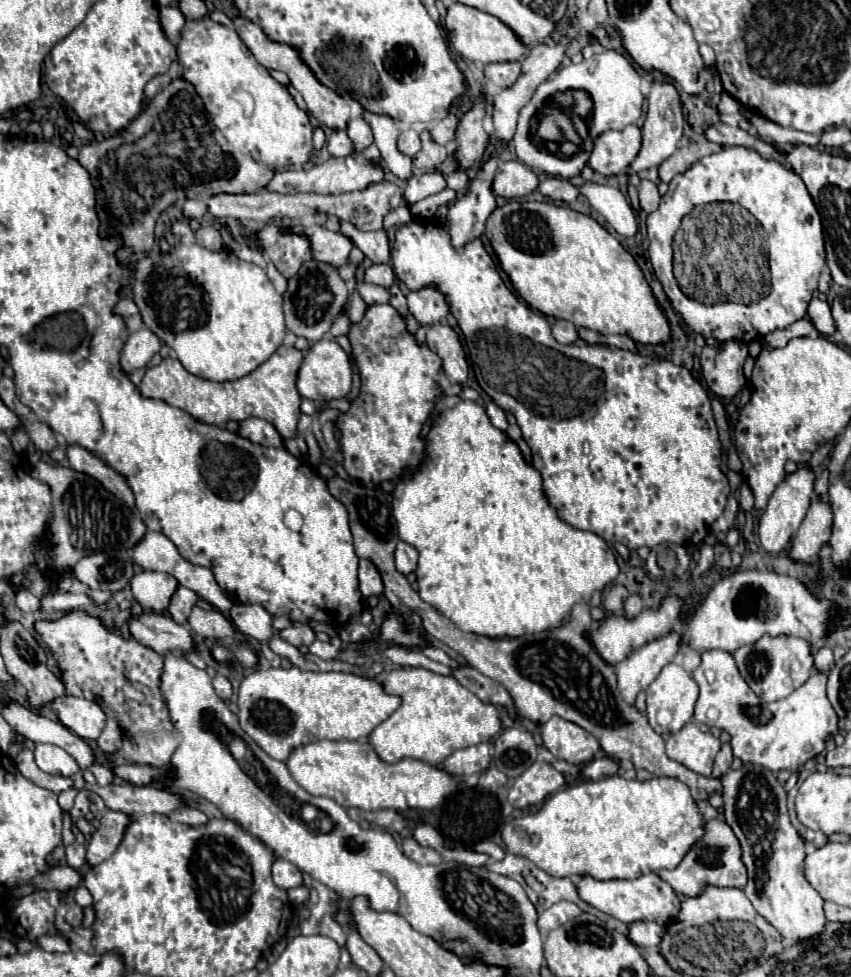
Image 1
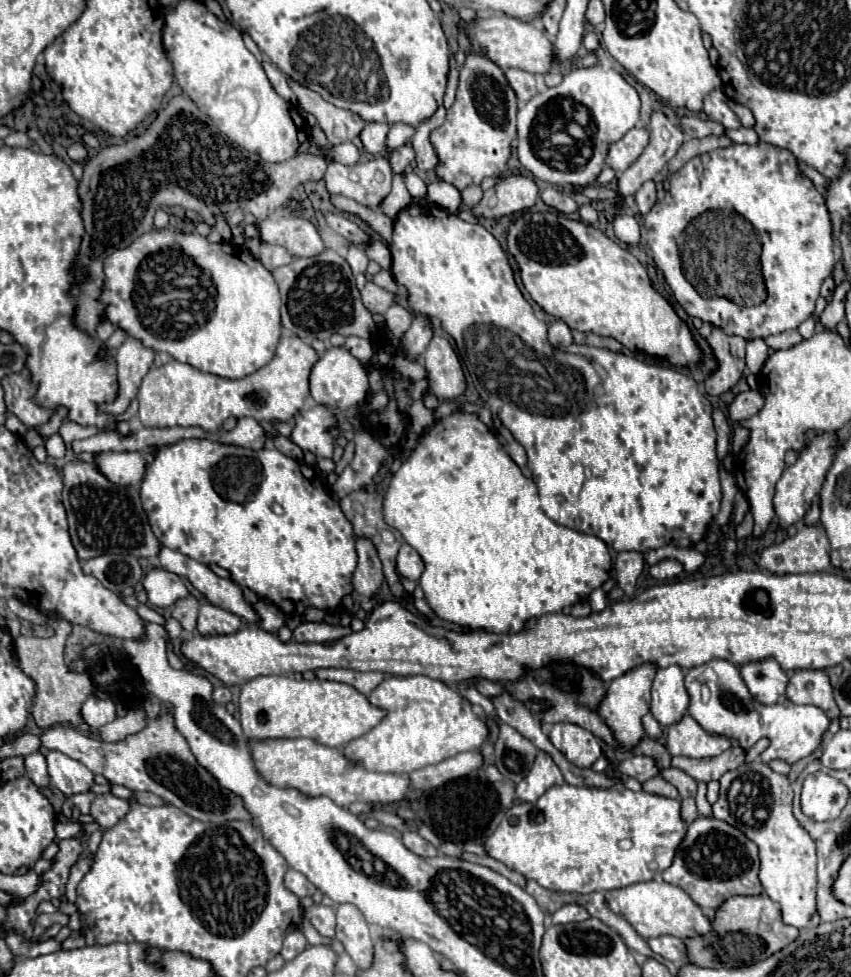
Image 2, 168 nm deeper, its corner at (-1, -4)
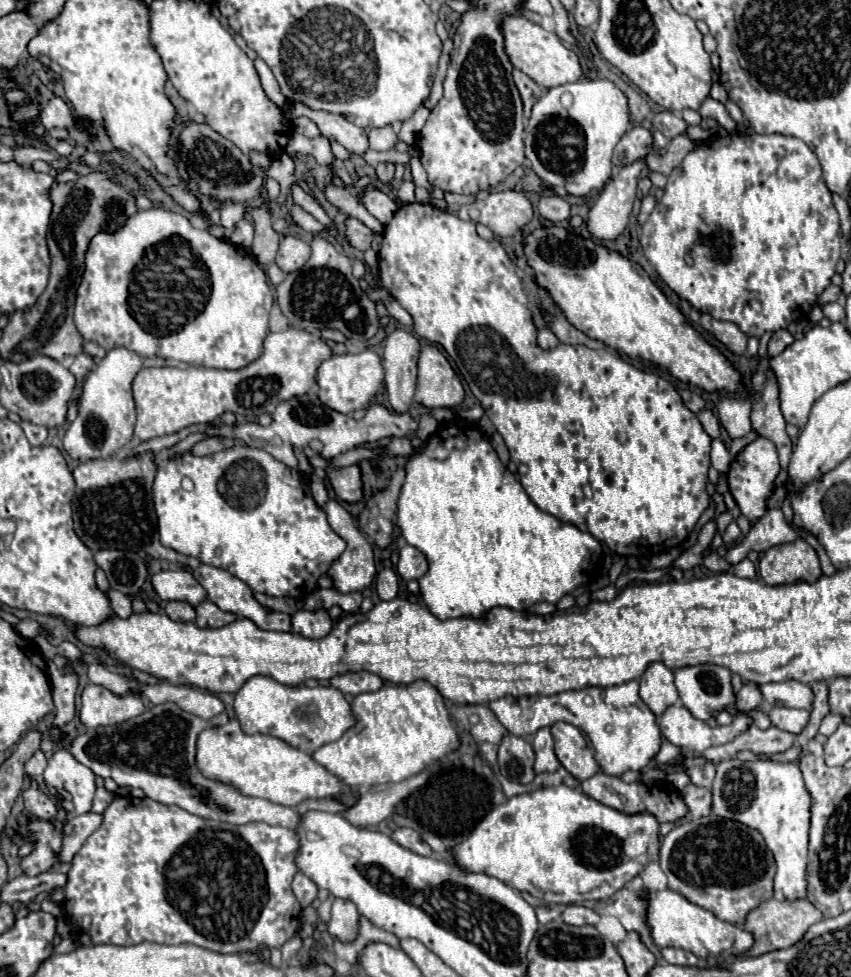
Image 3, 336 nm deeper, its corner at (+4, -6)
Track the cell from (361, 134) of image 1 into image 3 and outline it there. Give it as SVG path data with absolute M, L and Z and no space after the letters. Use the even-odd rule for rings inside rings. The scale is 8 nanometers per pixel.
M386 125L386 127L380 127L380 129L370 129L368 139L370 139L370 149L388 151L396 143L396 133L390 125Z

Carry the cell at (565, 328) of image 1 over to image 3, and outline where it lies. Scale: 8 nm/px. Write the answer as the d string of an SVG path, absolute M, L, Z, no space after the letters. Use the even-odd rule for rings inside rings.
M544 327L544 329L538 331L538 345L542 349L552 349L552 347L558 347L560 345L560 339L548 327Z

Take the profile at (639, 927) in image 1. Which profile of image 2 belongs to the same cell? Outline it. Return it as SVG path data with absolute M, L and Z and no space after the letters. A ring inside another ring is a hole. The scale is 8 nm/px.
M663 935L657 939L649 939L649 947L653 949L653 953L659 953L661 957L669 959L669 961L687 961L687 949L685 943L677 937L671 935Z

